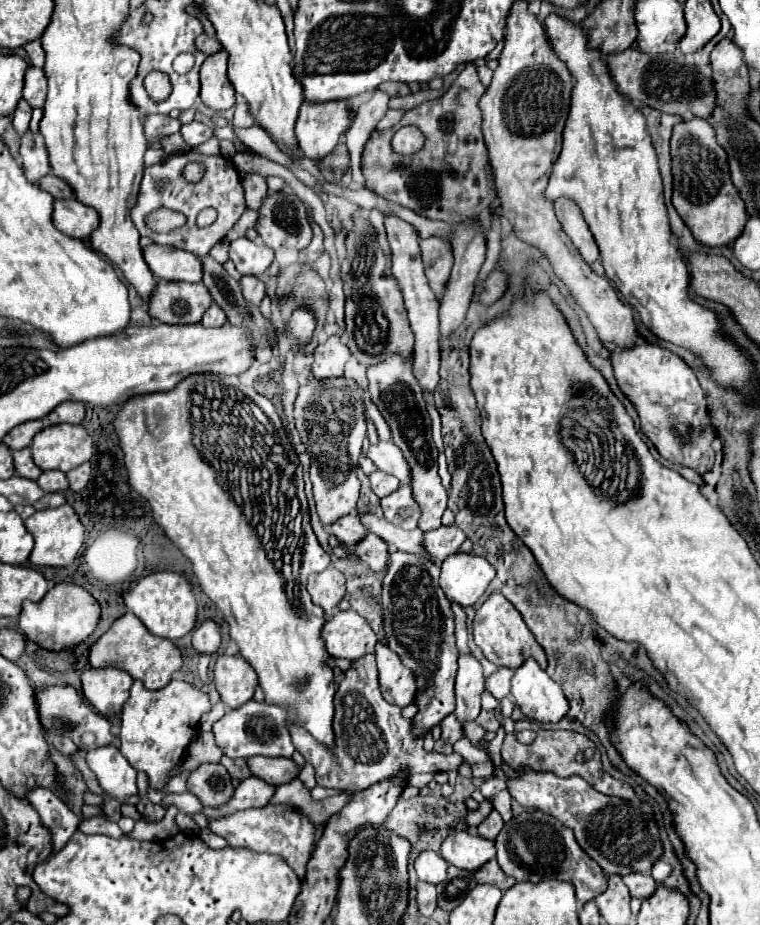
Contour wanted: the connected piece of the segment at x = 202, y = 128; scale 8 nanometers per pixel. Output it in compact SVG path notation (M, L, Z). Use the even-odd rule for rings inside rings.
M192 121L192 123L188 123L188 125L182 125L180 133L182 133L184 141L186 141L190 147L198 147L198 145L202 145L204 141L208 141L208 139L214 135L210 127L206 127L204 123L198 123L198 121Z

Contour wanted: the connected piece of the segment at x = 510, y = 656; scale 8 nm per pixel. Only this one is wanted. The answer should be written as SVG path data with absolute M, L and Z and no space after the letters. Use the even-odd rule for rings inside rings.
M492 593L484 601L484 605L476 611L476 617L474 617L474 641L484 651L486 659L490 659L498 667L516 669L528 657L534 657L540 663L542 669L546 669L546 665L548 665L544 649L538 645L534 635L526 627L526 623L522 623L522 617L518 615L516 607L512 607L508 603L508 599L502 597L502 593Z

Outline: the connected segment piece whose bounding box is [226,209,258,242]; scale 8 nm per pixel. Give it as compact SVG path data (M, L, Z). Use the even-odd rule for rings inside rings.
M247 209L242 217L235 223L234 227L228 232L226 239L230 242L245 236L249 228L254 227L258 218L258 211Z

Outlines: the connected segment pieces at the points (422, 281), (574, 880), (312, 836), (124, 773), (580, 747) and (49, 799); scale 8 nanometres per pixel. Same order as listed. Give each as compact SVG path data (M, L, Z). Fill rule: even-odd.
M386 215L384 217L384 227L386 227L386 239L390 243L392 251L392 275L400 283L400 291L404 295L406 311L408 311L408 321L410 329L414 331L416 343L414 343L414 375L418 383L422 385L424 391L434 391L438 385L438 367L440 367L440 323L438 323L438 299L428 287L428 279L424 275L424 265L420 257L420 247L418 247L418 233L416 229L402 221L396 215Z
M524 811L522 815L508 821L496 839L496 851L498 851L496 859L506 875L514 877L516 881L532 881L532 883L540 883L544 879L568 881L574 885L576 899L580 905L592 901L602 891L606 891L608 877L602 875L602 869L598 867L598 863L594 863L580 849L570 829L566 829L562 823L558 823L558 819L542 811ZM514 837L522 837L526 841L526 847L530 849L530 855L532 855L530 861L524 861L524 855L520 853L518 843L514 845Z
M270 803L262 809L248 809L222 819L210 819L208 825L210 825L210 831L224 837L230 847L244 847L254 853L270 853L270 855L282 857L292 867L292 871L300 879L304 879L306 863L314 851L318 825L312 823L300 807L294 807L288 803Z
M116 745L110 747L96 747L86 755L88 767L96 773L100 787L120 803L126 803L126 797L136 795L136 771L134 767L122 757Z
M518 721L516 731L522 731L522 729L534 729L536 739L530 745L524 745L516 739L516 733L506 735L504 745L502 745L502 757L512 769L520 769L520 767L528 765L528 767L538 769L538 771L552 771L558 777L580 775L600 793L622 797L622 799L632 799L634 797L634 789L628 783L618 781L618 779L610 777L608 773L604 773L602 763L600 763L600 751L596 749L596 745L586 735L580 735L580 733L574 733L574 731L544 731L532 721Z
M46 787L30 789L30 795L26 795L26 799L40 813L42 823L52 831L54 851L62 849L68 843L68 839L76 833L80 817L58 795L46 791Z

